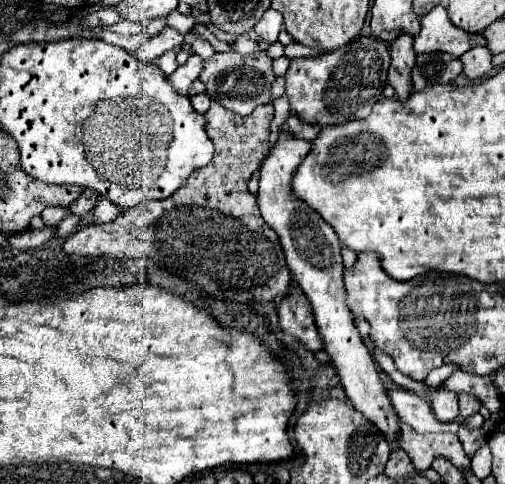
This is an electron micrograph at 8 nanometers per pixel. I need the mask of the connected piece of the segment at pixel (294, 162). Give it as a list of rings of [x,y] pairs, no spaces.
[[[285,128],[279,132],[279,138],[275,146],[271,148],[269,156],[265,158],[261,166],[261,178],[259,178],[259,210],[263,220],[275,230],[279,236],[287,268],[291,270],[293,280],[299,284],[299,288],[305,292],[307,300],[313,306],[315,324],[319,330],[319,336],[323,340],[323,348],[329,354],[337,376],[343,384],[343,390],[351,404],[361,410],[361,414],[367,414],[369,420],[377,424],[377,428],[395,438],[399,418],[387,398],[387,390],[383,388],[379,374],[375,370],[373,354],[363,344],[359,330],[355,326],[351,308],[347,306],[347,290],[343,286],[343,262],[341,262],[341,244],[335,234],[335,230],[317,216],[305,202],[293,198],[289,190],[289,178],[293,176],[293,170],[301,164],[305,154],[311,150],[311,142],[297,138],[289,134]]]

